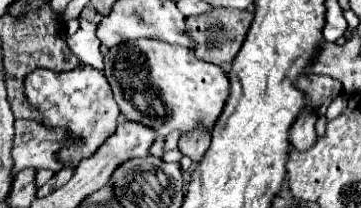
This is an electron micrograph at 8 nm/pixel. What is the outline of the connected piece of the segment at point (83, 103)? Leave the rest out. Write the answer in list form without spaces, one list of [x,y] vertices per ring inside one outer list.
[[[86,64],[74,72],[60,74],[42,68],[34,70],[26,76],[26,98],[30,100],[30,104],[34,104],[34,108],[42,112],[44,126],[62,126],[76,136],[74,142],[70,142],[70,146],[60,152],[64,164],[70,168],[74,168],[82,158],[92,156],[102,140],[114,134],[120,116],[120,108],[112,98],[108,80],[100,70],[94,70]]]

